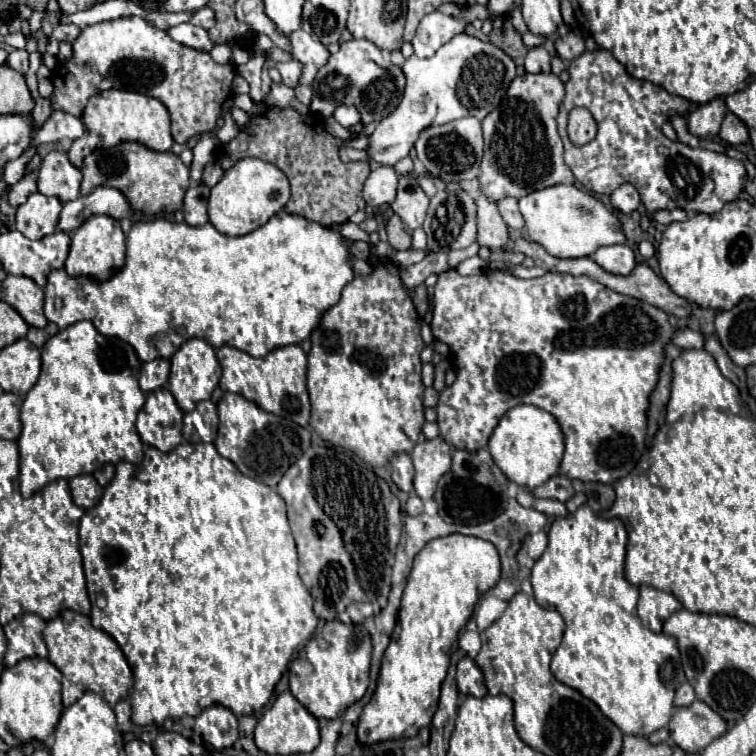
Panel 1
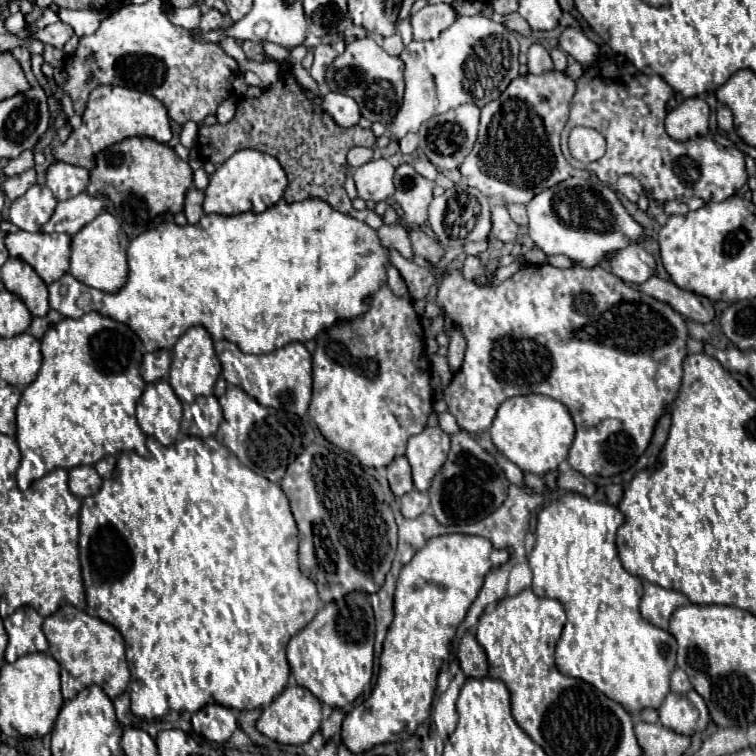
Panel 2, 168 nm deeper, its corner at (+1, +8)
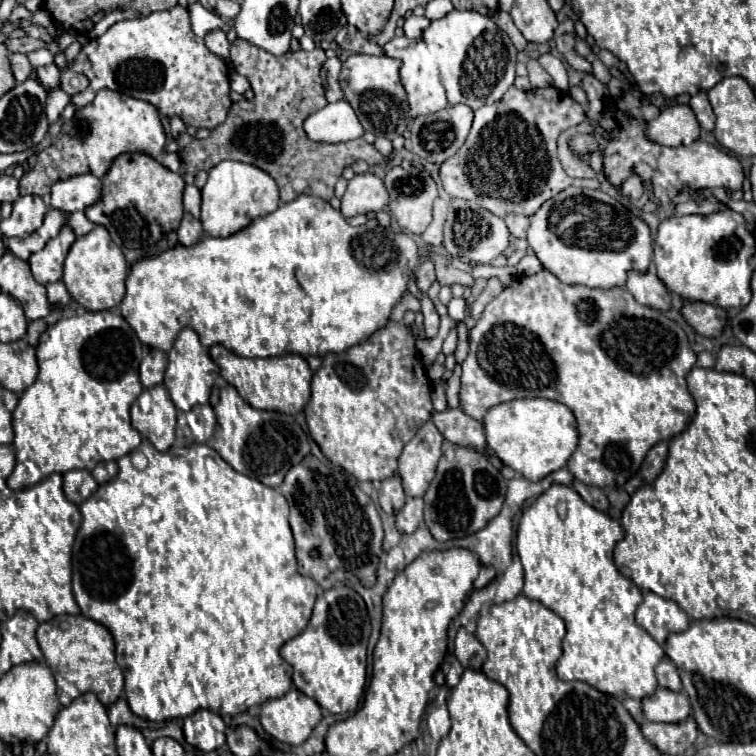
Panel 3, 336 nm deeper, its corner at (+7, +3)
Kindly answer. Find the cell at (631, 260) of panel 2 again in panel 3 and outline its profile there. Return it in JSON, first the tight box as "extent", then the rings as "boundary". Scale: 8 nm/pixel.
{"extent":[627,271,671,311],"boundary":[[[631,271],[627,279],[627,289],[641,305],[647,305],[657,311],[671,309],[671,295],[653,271],[647,271],[643,275],[639,275],[639,271]]]}

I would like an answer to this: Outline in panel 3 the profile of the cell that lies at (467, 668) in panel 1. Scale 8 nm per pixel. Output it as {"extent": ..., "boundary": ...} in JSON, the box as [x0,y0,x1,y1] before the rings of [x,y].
{"extent":[455,627,487,669],"boundary":[[[461,627],[455,637],[455,655],[465,669],[467,667],[481,669],[481,665],[487,657],[487,651],[473,633],[469,633],[465,627]]]}

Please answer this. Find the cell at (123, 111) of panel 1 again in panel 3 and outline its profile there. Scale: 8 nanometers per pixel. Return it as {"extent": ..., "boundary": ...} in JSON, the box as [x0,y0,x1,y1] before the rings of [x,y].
{"extent":[19,89,165,197],"boundary":[[[103,89],[97,93],[93,103],[79,107],[71,121],[65,121],[55,143],[37,153],[37,163],[19,179],[21,195],[47,197],[51,185],[59,179],[69,179],[83,173],[105,177],[115,157],[123,153],[145,153],[157,157],[165,147],[165,131],[157,109],[141,99],[123,95],[119,91]]]}

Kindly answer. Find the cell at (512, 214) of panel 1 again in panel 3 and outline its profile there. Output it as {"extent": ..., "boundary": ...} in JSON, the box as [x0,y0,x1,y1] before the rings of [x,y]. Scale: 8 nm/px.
{"extent":[505,215,529,239],"boundary":[[[507,215],[505,217],[505,223],[509,227],[509,231],[519,237],[519,239],[525,239],[527,237],[527,229],[529,229],[529,217],[525,215]]]}

